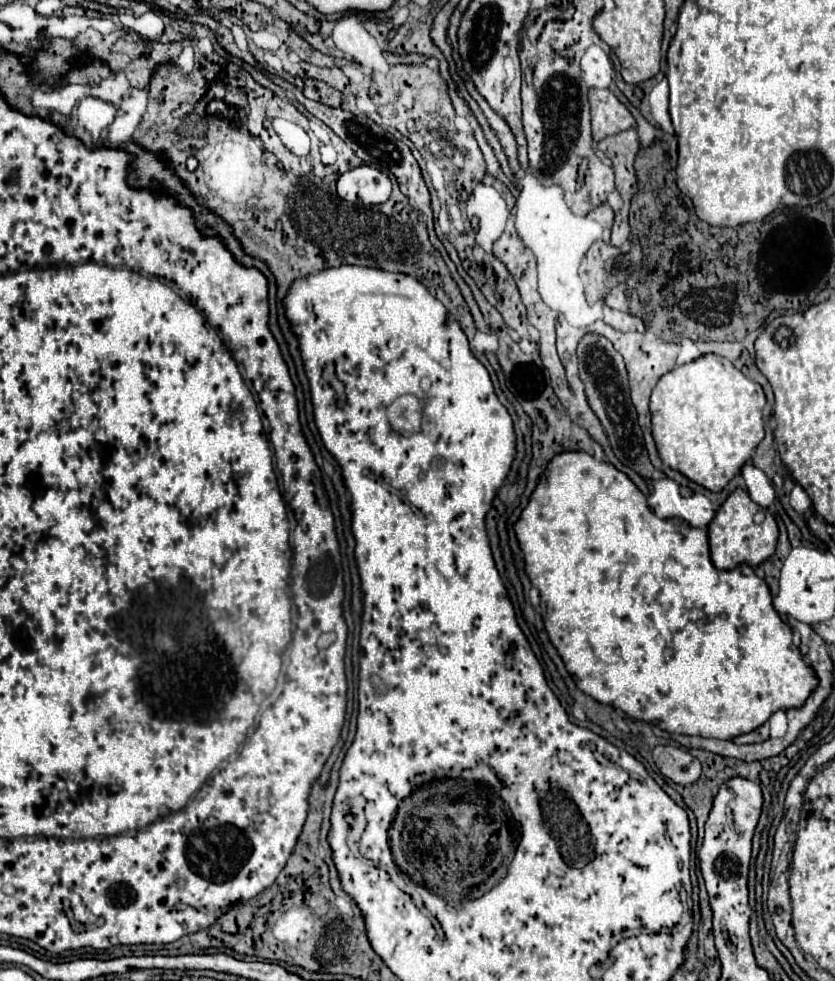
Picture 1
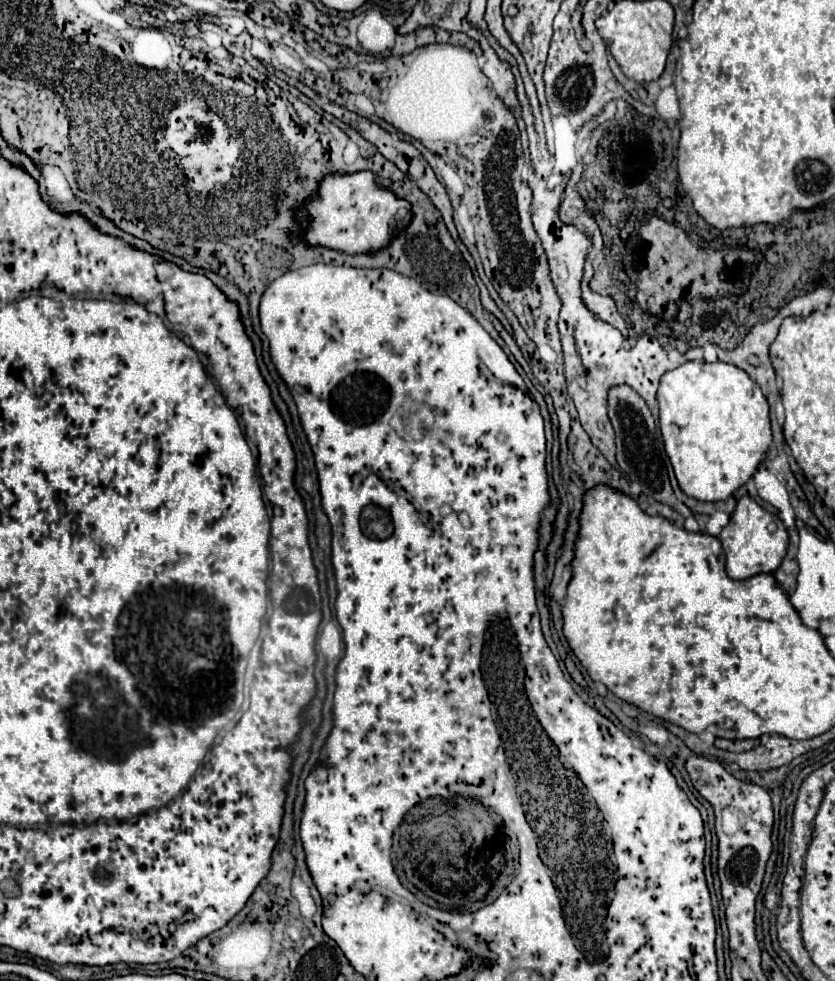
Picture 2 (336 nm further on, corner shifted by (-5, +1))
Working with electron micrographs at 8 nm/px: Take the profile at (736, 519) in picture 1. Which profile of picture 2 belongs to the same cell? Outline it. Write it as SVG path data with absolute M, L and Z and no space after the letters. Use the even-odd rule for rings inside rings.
M742 496L738 500L728 526L722 528L718 540L722 542L726 554L726 572L734 580L746 580L762 572L774 572L780 566L782 558L786 556L788 548L788 532L782 520L766 512L750 496Z

